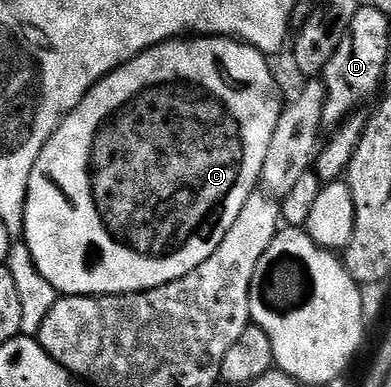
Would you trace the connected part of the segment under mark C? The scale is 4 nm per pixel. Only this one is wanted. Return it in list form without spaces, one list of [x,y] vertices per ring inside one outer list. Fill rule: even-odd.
[[[180,37],[158,43],[128,63],[121,64],[116,71],[109,72],[91,88],[77,109],[63,118],[59,128],[49,137],[45,149],[41,149],[41,157],[37,157],[33,165],[27,186],[22,233],[41,277],[45,277],[45,281],[49,281],[49,285],[53,285],[60,296],[131,295],[135,291],[157,289],[166,283],[184,279],[193,273],[193,269],[197,269],[197,265],[213,257],[217,245],[225,241],[225,233],[229,233],[233,221],[237,221],[241,209],[245,209],[245,201],[249,201],[249,197],[260,186],[265,153],[269,153],[273,129],[277,129],[277,121],[284,108],[284,104],[279,103],[275,75],[267,63],[270,63],[268,56],[262,51],[230,37]]]

